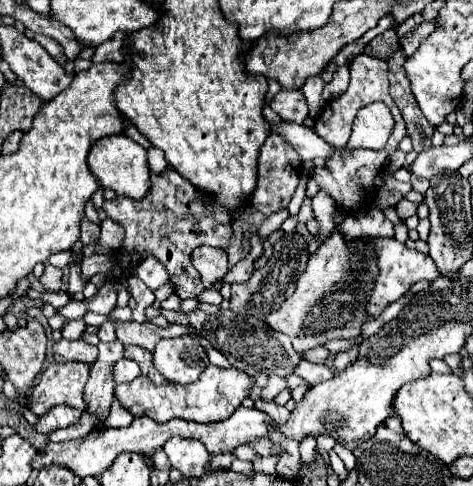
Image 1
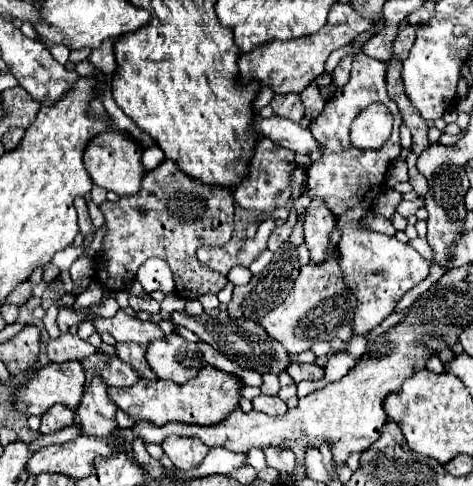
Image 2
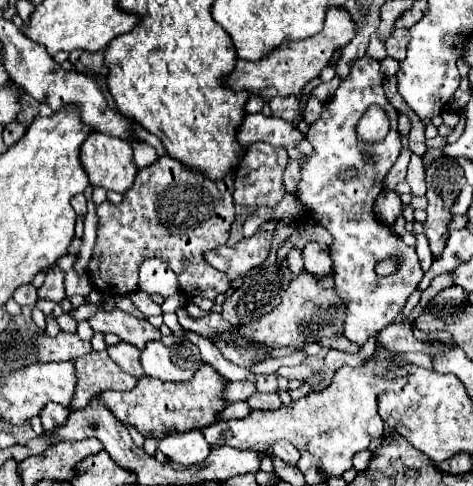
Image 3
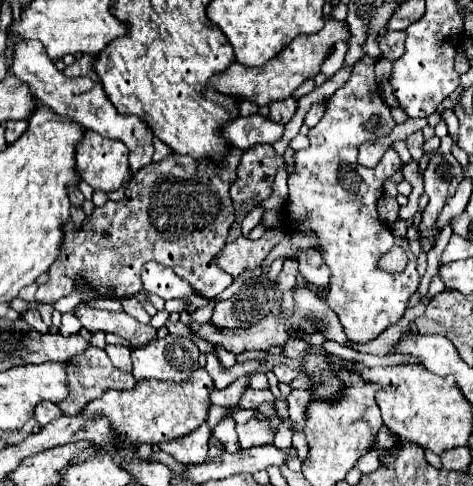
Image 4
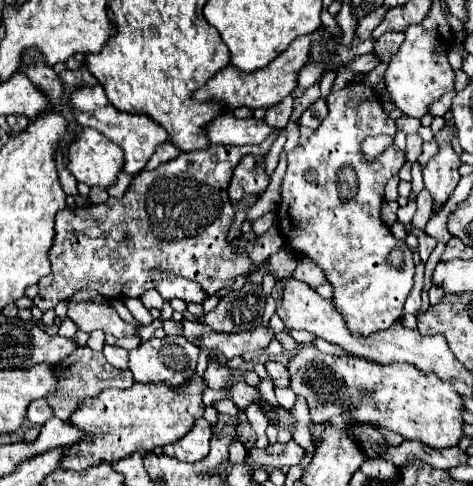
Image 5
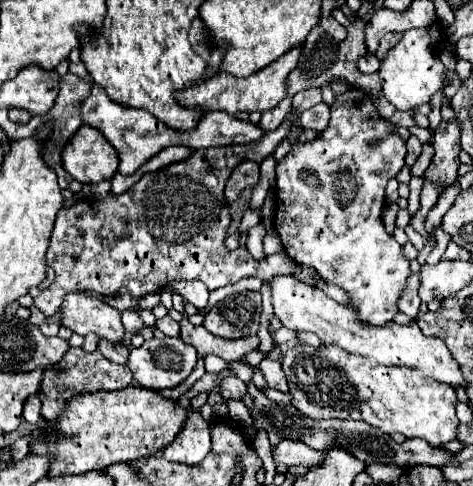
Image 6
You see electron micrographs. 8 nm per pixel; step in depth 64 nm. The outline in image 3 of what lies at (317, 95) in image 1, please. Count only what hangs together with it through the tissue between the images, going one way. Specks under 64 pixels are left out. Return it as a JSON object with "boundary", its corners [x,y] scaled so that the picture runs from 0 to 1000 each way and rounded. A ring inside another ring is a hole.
{"boundary":[[[655,202],[651,206],[651,218],[647,218],[647,235],[643,235],[643,247],[651,251],[651,255],[664,255],[672,243],[677,243],[677,230],[681,230],[681,210],[677,206],[668,206],[668,202]]]}

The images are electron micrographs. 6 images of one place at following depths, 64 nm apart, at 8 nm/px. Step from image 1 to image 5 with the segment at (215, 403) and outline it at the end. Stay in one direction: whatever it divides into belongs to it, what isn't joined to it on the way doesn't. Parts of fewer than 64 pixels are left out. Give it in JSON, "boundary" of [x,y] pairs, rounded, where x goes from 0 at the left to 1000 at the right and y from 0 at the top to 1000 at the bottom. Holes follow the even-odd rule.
{"boundary":[[[410,774],[393,798],[368,798],[355,790],[283,790],[275,802],[220,802],[211,807],[211,815],[186,819],[169,831],[169,840],[161,840],[161,848],[148,856],[148,872],[161,877],[165,885],[173,885],[173,901],[144,918],[144,930],[135,930],[135,947],[127,947],[127,963],[131,967],[178,967],[178,963],[195,963],[203,955],[228,951],[241,955],[292,926],[304,930],[321,930],[330,918],[351,918],[364,914],[372,905],[381,905],[419,860],[427,860],[431,852],[431,831],[427,831],[427,807],[436,802],[436,786],[419,774]]]}

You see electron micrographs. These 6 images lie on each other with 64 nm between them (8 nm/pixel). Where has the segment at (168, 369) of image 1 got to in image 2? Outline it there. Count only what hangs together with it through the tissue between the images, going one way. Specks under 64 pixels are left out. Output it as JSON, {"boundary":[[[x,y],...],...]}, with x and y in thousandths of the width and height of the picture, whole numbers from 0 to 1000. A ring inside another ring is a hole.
{"boundary":[[[372,683],[351,695],[321,700],[309,716],[309,741],[334,778],[364,782],[372,790],[393,790],[436,749],[419,716]]]}

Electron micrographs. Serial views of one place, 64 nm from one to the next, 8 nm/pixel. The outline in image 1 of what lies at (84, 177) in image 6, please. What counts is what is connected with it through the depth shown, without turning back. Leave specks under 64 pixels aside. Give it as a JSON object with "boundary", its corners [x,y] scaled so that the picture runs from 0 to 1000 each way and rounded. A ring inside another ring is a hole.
{"boundary":[[[241,276],[203,288],[203,296],[195,296],[186,317],[186,346],[216,387],[233,387],[249,403],[296,412],[317,391],[317,350],[313,350],[309,309],[262,276]]]}

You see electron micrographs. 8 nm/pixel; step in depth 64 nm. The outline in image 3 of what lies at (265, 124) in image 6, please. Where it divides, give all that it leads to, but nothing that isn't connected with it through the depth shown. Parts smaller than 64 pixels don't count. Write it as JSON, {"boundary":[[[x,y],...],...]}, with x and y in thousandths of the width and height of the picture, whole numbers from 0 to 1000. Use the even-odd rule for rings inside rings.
{"boundary":[[[630,198],[584,202],[584,206],[571,206],[567,214],[575,222],[575,239],[609,247],[609,251],[617,251],[630,239],[630,230],[634,230],[634,206],[630,206]]]}

